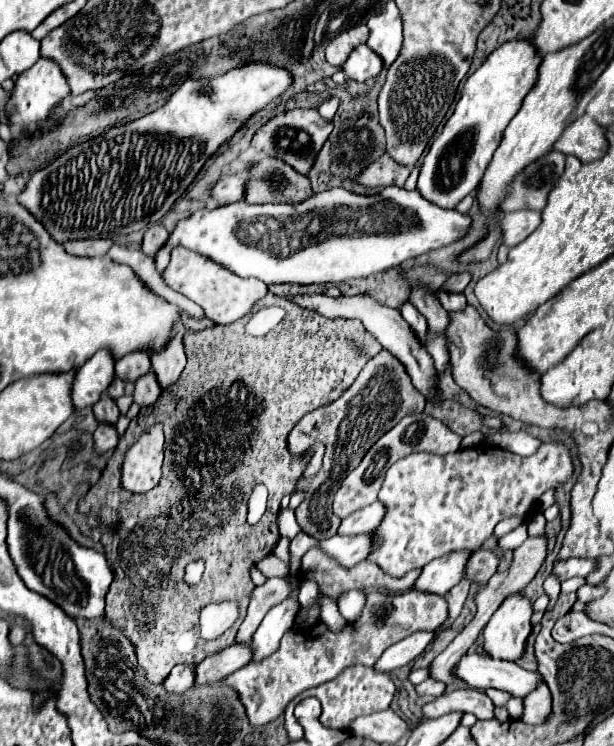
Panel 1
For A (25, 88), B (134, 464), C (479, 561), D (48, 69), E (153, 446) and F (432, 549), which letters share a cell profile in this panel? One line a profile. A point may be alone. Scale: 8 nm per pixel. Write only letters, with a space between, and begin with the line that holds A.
A D
B E
C
F

